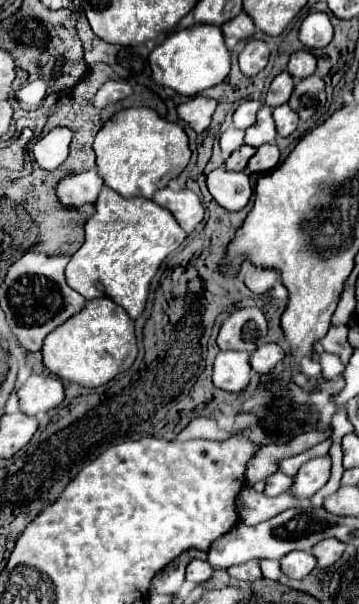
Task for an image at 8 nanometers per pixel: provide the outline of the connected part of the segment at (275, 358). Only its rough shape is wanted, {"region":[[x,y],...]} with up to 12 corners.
{"region":[[261,344],[251,354],[251,368],[271,374],[283,358],[279,344]]}

